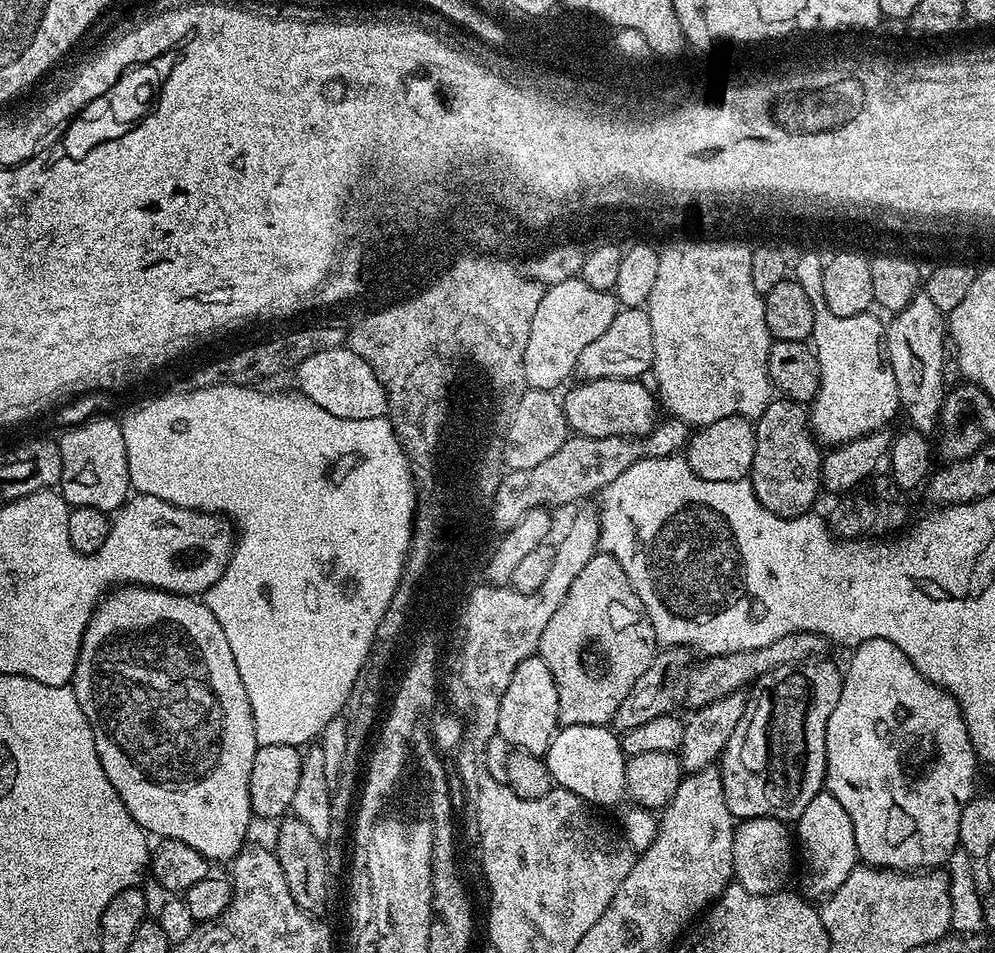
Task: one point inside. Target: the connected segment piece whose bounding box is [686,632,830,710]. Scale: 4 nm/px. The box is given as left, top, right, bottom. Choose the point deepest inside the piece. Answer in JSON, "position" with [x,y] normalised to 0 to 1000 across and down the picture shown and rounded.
{"position":[722,709]}

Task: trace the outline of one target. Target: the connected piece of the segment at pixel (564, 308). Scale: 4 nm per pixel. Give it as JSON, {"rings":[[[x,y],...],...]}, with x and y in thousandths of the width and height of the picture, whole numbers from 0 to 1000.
{"rings":[[[566,292],[550,299],[547,312],[541,318],[541,325],[537,328],[529,360],[527,384],[530,406],[562,408],[562,403],[578,391],[585,367],[589,367],[597,355],[609,350],[609,342],[617,338],[620,326],[621,316],[615,306],[597,304],[597,300],[589,300],[585,293]]]}

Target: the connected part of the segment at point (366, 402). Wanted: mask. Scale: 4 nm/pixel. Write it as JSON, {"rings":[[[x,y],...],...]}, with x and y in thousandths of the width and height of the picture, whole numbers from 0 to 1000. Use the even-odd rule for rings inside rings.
{"rings":[[[349,363],[325,364],[295,387],[301,410],[324,430],[340,439],[380,439],[391,431],[390,412],[377,389]]]}

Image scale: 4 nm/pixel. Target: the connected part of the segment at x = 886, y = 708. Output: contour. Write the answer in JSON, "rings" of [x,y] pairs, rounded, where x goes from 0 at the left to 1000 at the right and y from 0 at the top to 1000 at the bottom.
{"rings":[[[874,669],[867,672],[855,681],[856,689],[852,693],[852,702],[847,702],[848,719],[846,728],[842,732],[842,741],[838,741],[838,749],[834,749],[834,758],[830,758],[830,808],[828,821],[830,829],[846,842],[850,854],[858,863],[858,884],[860,885],[861,899],[871,910],[891,911],[898,915],[924,916],[926,913],[945,913],[949,906],[957,898],[957,893],[962,893],[965,880],[963,879],[963,863],[967,858],[967,850],[982,834],[981,827],[981,802],[983,794],[981,785],[973,773],[973,763],[969,757],[967,745],[963,737],[950,722],[945,722],[939,716],[931,712],[922,703],[915,690],[898,678],[898,674],[890,674],[890,669]]]}

